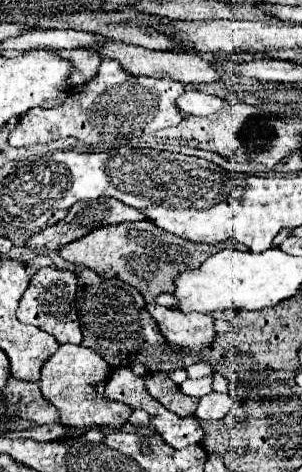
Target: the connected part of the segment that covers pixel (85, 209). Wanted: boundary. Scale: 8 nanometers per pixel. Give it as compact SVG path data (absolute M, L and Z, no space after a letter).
M99 197L99 199L93 199L93 201L81 201L81 203L75 203L69 209L69 213L63 221L59 221L53 227L47 227L41 233L33 235L27 241L27 247L31 247L31 249L61 249L63 245L87 235L93 229L99 229L99 227L105 227L105 225L115 225L115 223L125 223L125 221L143 221L143 219L145 219L143 211L129 207L129 205L125 205L125 203L121 203L113 197Z

